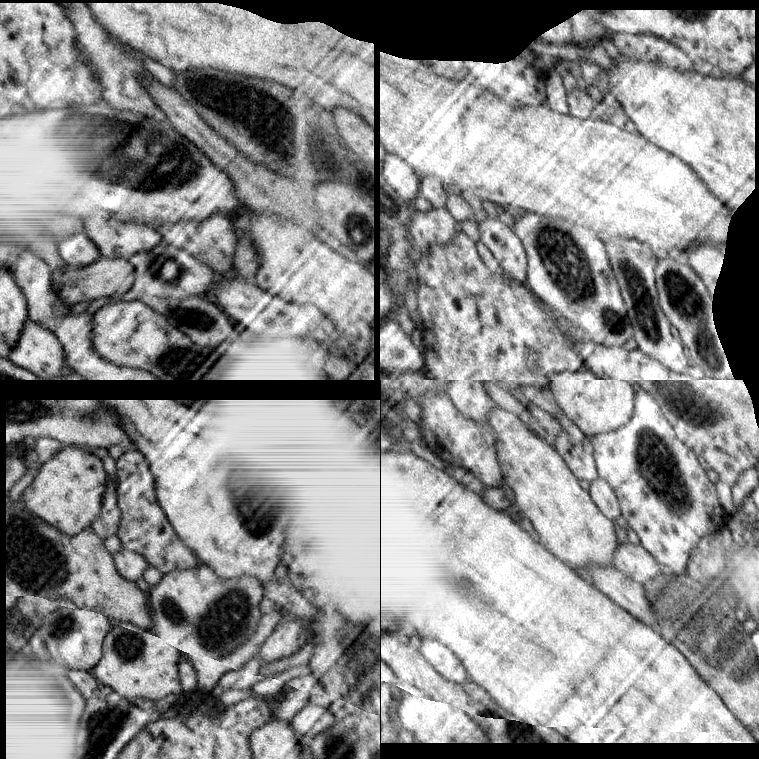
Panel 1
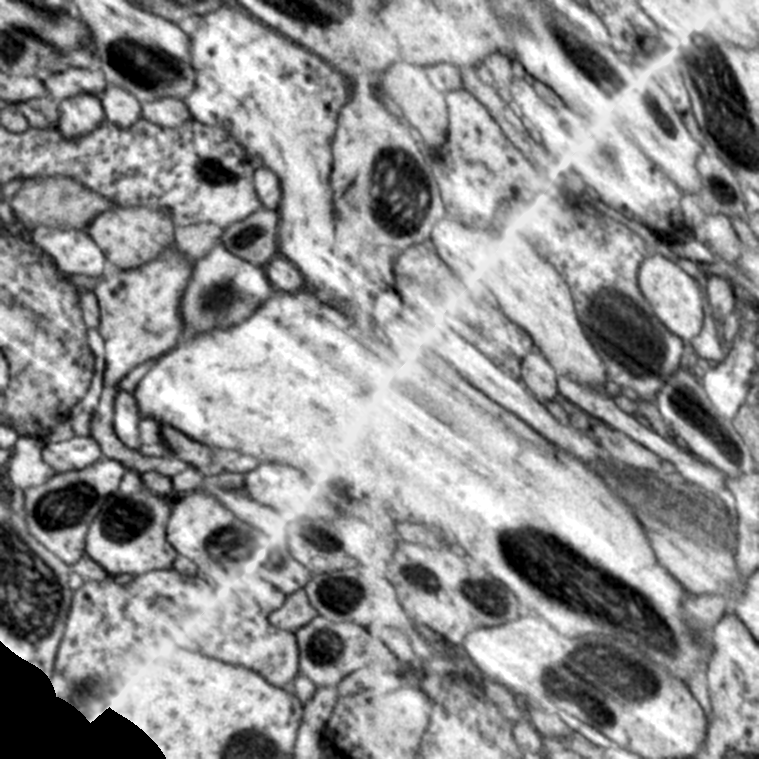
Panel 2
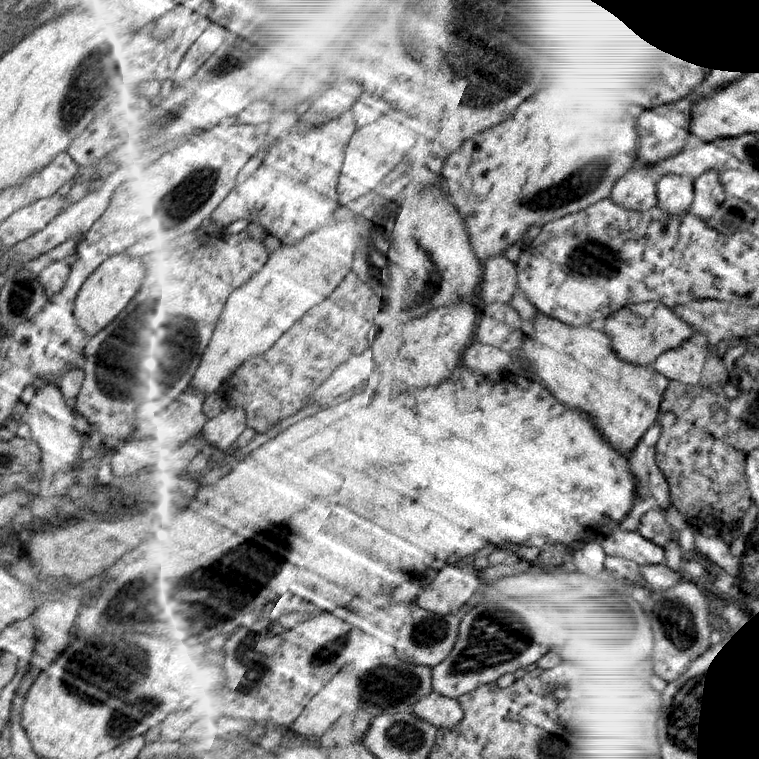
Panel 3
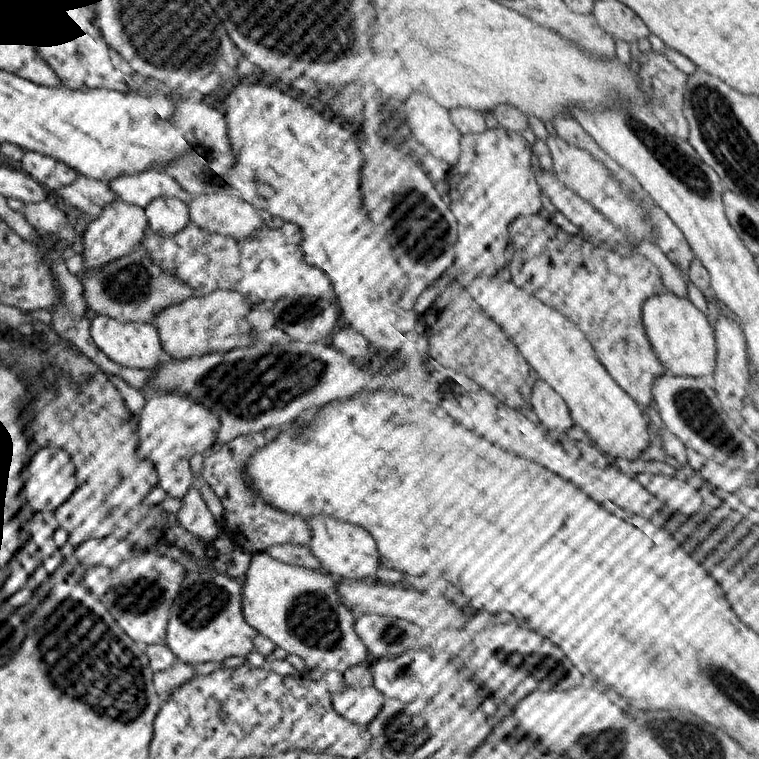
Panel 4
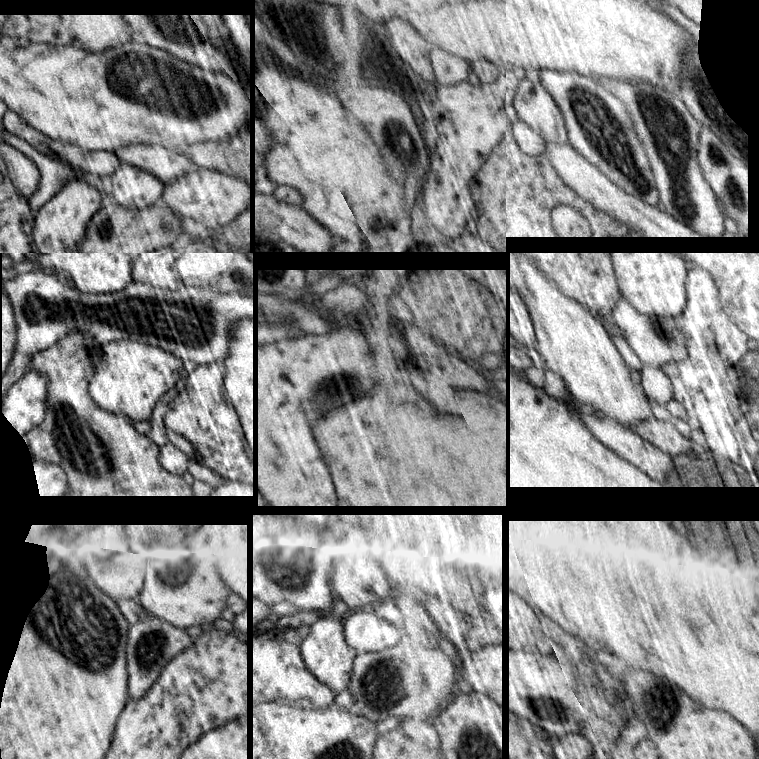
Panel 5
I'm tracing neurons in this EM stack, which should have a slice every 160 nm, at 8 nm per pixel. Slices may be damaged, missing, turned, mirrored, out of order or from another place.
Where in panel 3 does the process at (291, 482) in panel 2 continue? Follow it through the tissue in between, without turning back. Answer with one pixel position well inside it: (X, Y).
(455, 585)

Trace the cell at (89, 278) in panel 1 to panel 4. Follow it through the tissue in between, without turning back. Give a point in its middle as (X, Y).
(133, 289)

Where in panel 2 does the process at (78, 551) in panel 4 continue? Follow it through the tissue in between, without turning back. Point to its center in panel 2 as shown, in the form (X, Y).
(76, 453)

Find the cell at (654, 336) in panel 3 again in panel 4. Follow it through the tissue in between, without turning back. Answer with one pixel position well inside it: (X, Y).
(211, 323)

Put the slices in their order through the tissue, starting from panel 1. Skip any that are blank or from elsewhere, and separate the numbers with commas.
1, 5, 4, 2, 3

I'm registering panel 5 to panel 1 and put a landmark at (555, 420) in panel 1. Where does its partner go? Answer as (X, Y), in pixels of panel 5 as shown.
(605, 313)

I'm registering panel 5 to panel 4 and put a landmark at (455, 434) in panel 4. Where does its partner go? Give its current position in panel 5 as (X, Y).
(420, 399)

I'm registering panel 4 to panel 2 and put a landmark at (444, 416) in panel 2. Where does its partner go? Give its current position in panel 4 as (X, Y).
(494, 489)

